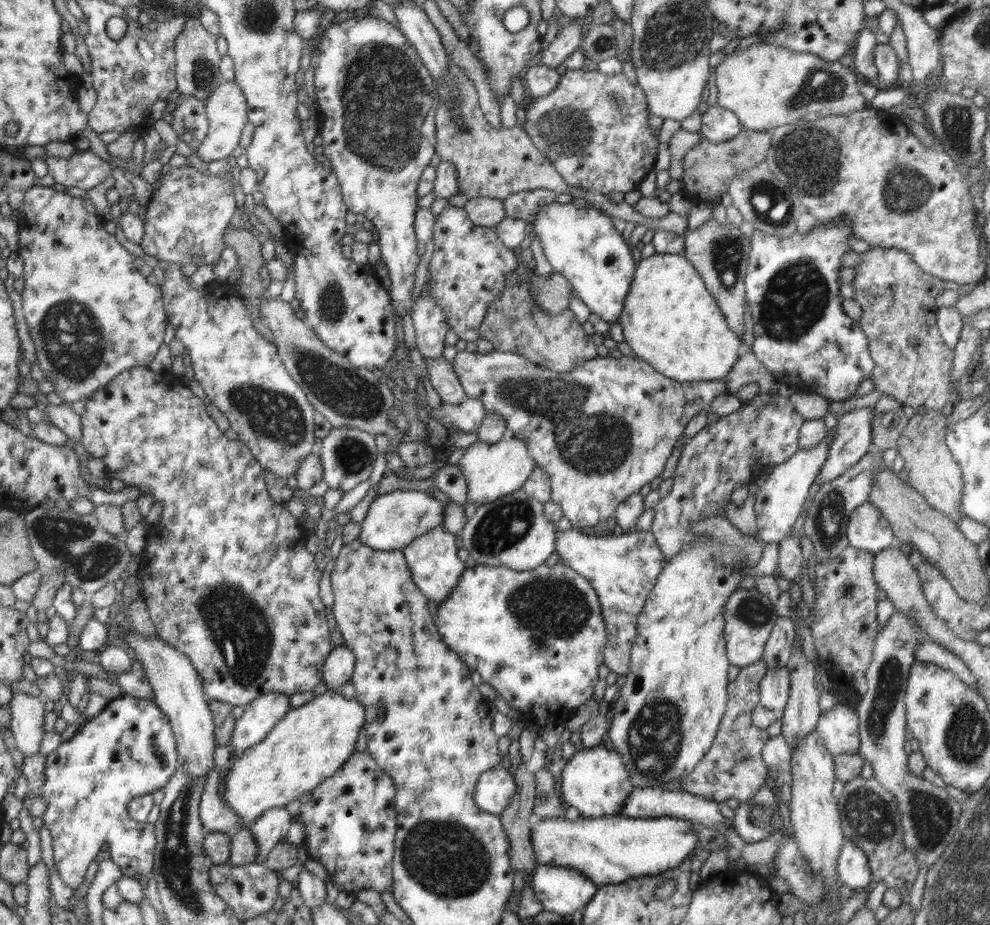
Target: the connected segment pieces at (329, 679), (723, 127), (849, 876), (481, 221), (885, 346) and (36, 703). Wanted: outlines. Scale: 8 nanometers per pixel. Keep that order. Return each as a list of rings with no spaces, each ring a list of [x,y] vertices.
[[[341,645],[333,649],[322,667],[323,680],[329,691],[338,692],[338,687],[351,680],[355,662],[355,654],[347,646]]]
[[[713,101],[702,116],[700,135],[714,144],[730,142],[742,132],[743,126],[734,112],[718,106]]]
[[[848,839],[837,858],[836,872],[846,888],[856,891],[866,889],[873,878],[866,853]]]
[[[478,196],[469,199],[463,210],[474,225],[495,227],[506,218],[503,199]]]
[[[871,247],[859,257],[861,261],[855,267],[856,275],[851,285],[853,286],[853,290],[855,290],[853,299],[858,303],[858,306],[862,308],[862,316],[857,320],[857,323],[862,329],[862,332],[865,332],[865,335],[869,338],[869,349],[875,364],[872,374],[869,376],[875,390],[885,392],[902,405],[912,406],[915,412],[918,413],[923,413],[924,411],[941,411],[944,406],[951,406],[953,401],[951,400],[952,396],[949,392],[951,392],[951,370],[953,367],[954,352],[950,350],[951,348],[942,340],[939,328],[937,327],[938,307],[936,306],[936,296],[945,291],[945,282],[937,276],[924,272],[909,254],[906,254],[906,252],[899,248]]]
[[[18,692],[10,702],[10,732],[18,750],[24,756],[35,755],[40,750],[44,736],[45,704],[41,697]]]

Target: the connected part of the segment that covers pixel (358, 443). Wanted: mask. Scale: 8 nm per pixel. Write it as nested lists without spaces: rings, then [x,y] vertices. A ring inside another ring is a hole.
[[[334,428],[322,439],[316,453],[319,455],[322,468],[323,480],[329,488],[342,490],[343,493],[352,490],[361,482],[369,480],[372,466],[379,452],[375,443],[375,436],[357,428]]]

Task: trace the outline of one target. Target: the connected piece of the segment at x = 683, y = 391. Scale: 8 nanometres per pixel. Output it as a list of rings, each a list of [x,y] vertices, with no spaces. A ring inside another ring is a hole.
[[[492,351],[487,354],[474,354],[474,352],[458,352],[453,362],[454,372],[458,375],[462,388],[466,393],[466,398],[481,400],[484,405],[486,415],[499,414],[505,418],[509,436],[522,437],[528,447],[530,456],[535,460],[538,467],[550,477],[551,501],[560,505],[563,515],[570,520],[572,525],[585,527],[597,527],[600,520],[606,520],[610,516],[615,516],[616,507],[622,504],[632,493],[639,492],[640,488],[648,482],[652,482],[656,476],[661,476],[664,470],[666,460],[670,458],[674,445],[682,440],[682,430],[688,424],[692,416],[700,414],[719,394],[727,392],[727,378],[721,378],[715,381],[692,381],[678,382],[668,376],[660,374],[653,366],[641,359],[622,356],[622,358],[613,358],[604,356],[590,360],[573,368],[570,372],[556,372],[542,365],[534,364],[524,356],[519,356],[512,352]]]

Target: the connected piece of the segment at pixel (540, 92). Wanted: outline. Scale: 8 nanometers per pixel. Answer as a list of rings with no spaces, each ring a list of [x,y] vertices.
[[[536,61],[525,70],[522,75],[522,83],[528,97],[542,98],[542,96],[548,96],[550,92],[554,92],[554,88],[558,88],[560,78],[561,70]]]

